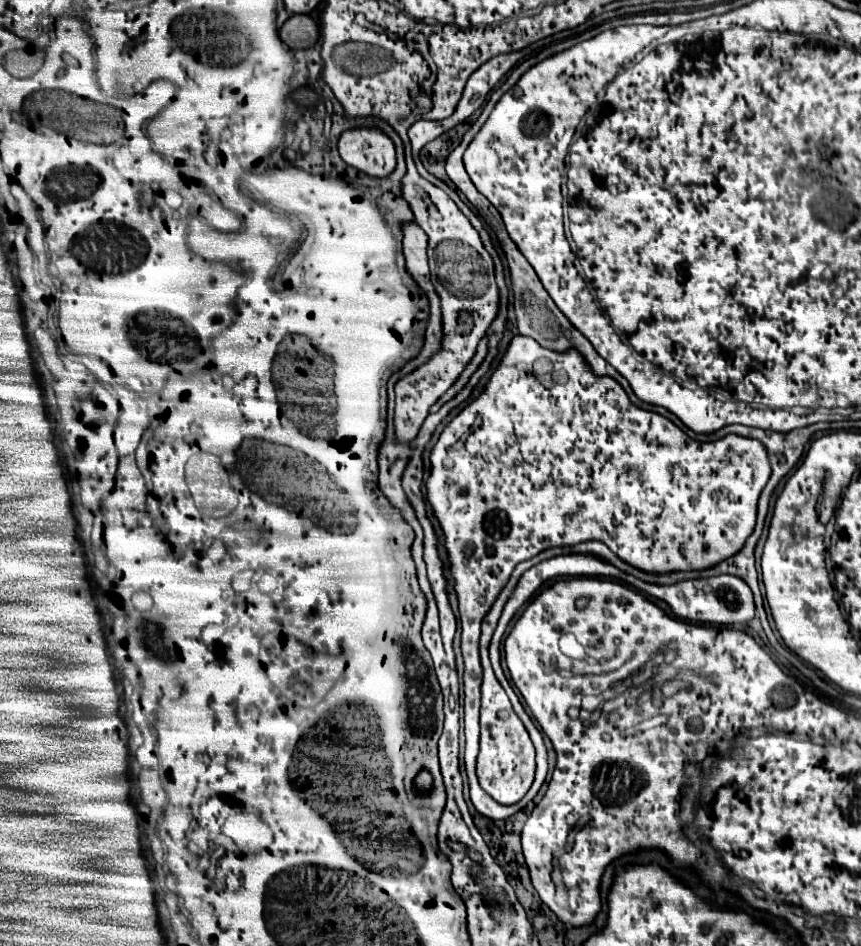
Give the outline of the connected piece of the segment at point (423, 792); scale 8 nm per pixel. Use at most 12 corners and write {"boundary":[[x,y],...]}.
{"boundary":[[427,768],[417,772],[413,788],[419,796],[429,796],[433,778]]}

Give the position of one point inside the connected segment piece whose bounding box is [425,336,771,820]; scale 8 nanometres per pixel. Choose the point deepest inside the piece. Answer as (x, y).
(610, 471)

